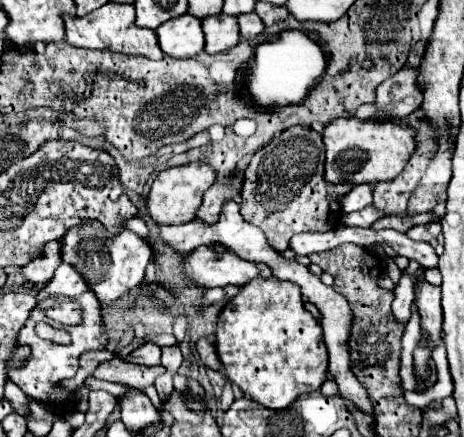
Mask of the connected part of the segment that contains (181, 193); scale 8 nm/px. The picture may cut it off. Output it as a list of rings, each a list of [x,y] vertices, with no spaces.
[[[191,163],[191,165],[181,165],[181,167],[161,171],[151,185],[149,197],[145,199],[149,217],[157,225],[183,225],[183,223],[193,221],[201,205],[205,189],[209,189],[213,181],[215,181],[215,171],[201,163]]]

